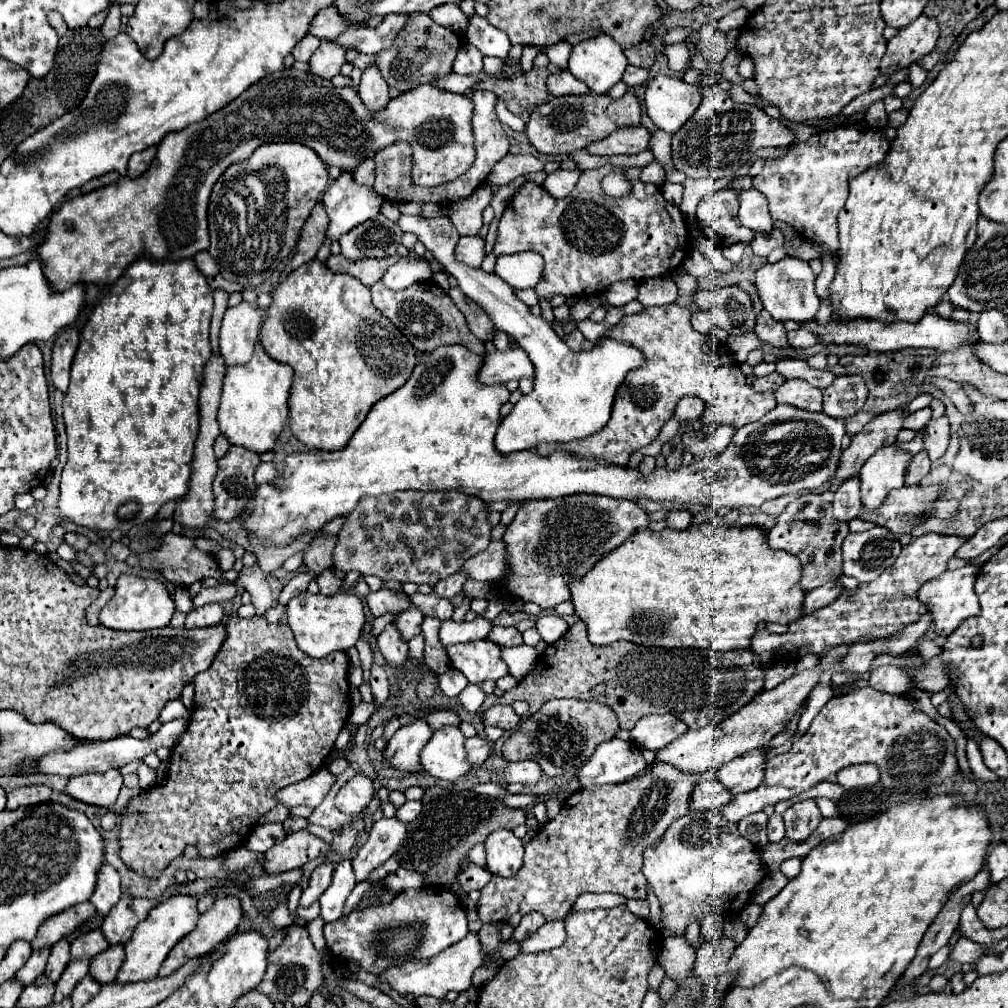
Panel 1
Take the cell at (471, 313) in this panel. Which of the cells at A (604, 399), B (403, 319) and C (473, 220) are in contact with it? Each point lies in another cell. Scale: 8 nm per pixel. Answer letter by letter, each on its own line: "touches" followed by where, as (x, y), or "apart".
A: touches (480, 305)
B: touches (465, 318)
C: apart

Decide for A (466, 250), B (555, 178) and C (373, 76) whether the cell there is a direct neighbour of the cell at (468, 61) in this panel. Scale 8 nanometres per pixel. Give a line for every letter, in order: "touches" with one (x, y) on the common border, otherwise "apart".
A: apart
B: apart
C: apart

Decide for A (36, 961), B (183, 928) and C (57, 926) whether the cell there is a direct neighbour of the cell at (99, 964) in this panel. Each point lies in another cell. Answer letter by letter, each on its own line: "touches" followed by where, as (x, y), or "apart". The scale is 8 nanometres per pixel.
A: apart
B: touches (122, 964)
C: apart

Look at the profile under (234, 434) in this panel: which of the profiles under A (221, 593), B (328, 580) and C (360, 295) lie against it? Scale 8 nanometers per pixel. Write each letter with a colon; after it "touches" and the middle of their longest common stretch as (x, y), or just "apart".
A: apart
B: apart
C: touches (293, 375)

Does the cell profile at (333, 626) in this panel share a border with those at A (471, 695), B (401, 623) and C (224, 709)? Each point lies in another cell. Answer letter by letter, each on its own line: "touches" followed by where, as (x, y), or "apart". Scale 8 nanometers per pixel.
A: apart
B: apart
C: touches (307, 653)

